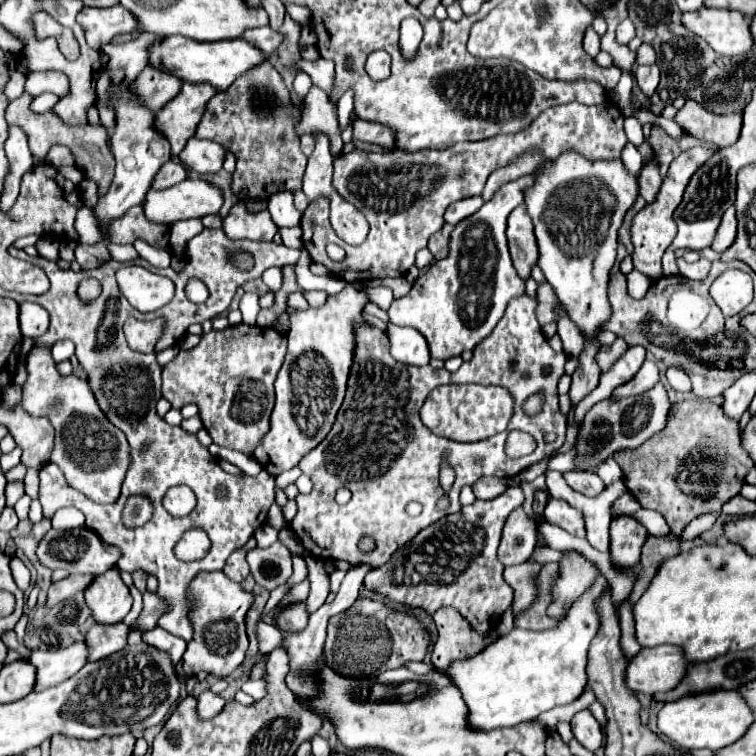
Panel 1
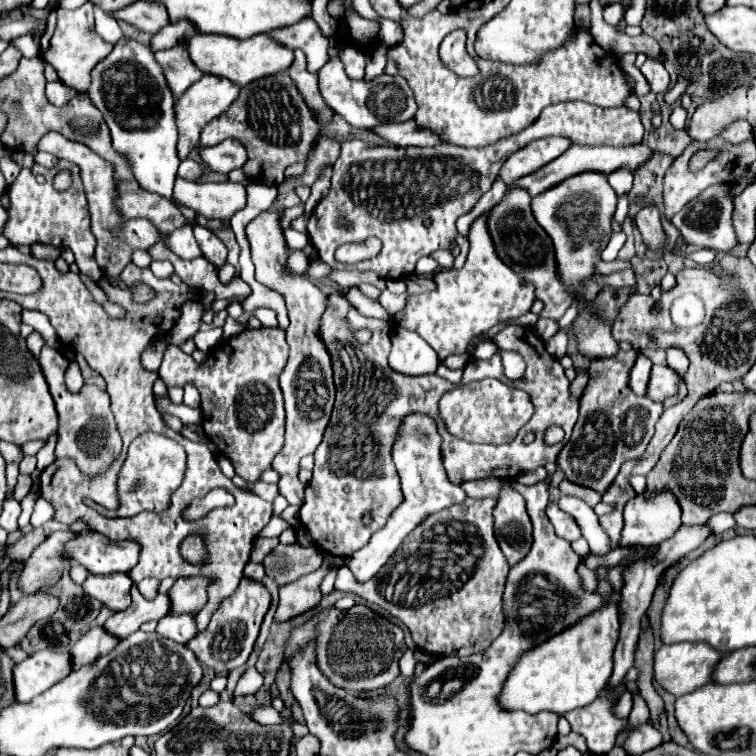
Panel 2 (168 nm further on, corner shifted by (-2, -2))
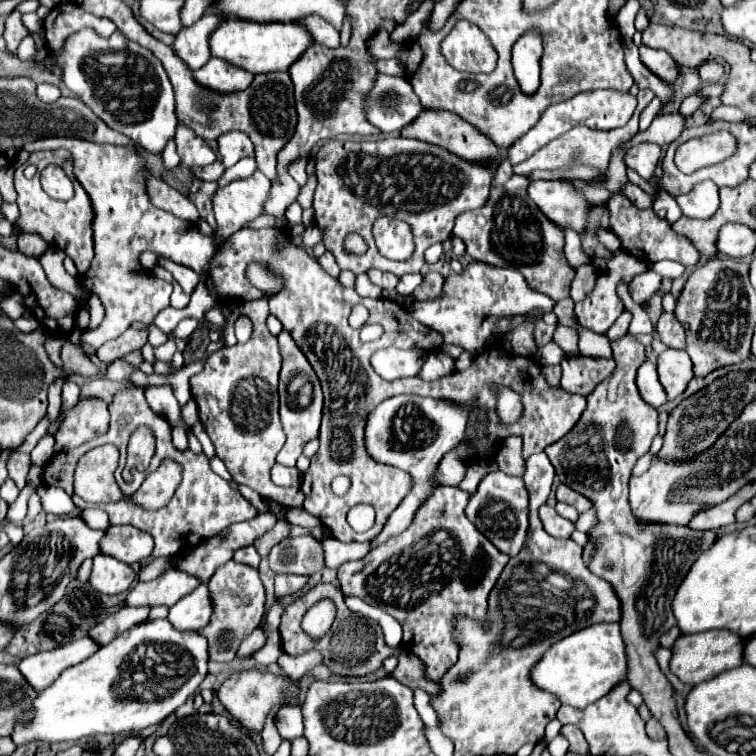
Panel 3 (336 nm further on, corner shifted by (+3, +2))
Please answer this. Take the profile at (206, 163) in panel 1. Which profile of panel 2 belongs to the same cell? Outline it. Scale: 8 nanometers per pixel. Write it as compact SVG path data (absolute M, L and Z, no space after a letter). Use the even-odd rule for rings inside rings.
M226 139L212 147L200 147L202 165L216 173L230 173L246 161L246 149L236 139Z

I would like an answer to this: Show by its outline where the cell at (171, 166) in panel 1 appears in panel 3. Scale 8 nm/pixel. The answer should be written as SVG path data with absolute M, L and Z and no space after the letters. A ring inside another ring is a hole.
M217 161L215 165L207 165L207 167L203 167L203 169L195 169L195 167L193 167L193 175L197 175L197 177L203 179L203 181L217 181L223 173L225 173L225 167L223 167L221 161Z

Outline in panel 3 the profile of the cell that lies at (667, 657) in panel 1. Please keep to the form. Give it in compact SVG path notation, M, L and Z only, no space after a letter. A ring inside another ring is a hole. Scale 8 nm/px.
M715 629L715 631L703 631L695 635L681 635L675 641L675 653L671 657L671 671L691 685L699 685L707 679L717 677L719 673L739 667L743 663L743 647L745 641L737 633L729 629Z

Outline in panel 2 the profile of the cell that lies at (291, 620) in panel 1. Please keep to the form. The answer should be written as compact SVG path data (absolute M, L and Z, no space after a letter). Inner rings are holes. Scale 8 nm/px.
M323 561L318 571L300 577L294 583L282 585L280 587L280 601L278 601L278 609L274 615L276 623L286 623L314 607L318 607L322 595L320 595L320 581L324 579L324 575L329 571L329 564Z

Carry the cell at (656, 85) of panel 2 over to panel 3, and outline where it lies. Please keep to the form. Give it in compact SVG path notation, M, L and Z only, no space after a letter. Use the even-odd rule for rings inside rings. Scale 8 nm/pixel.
M641 45L639 53L641 53L641 61L665 81L675 81L681 75L681 69L677 67L675 59L663 49L651 49L647 45Z

